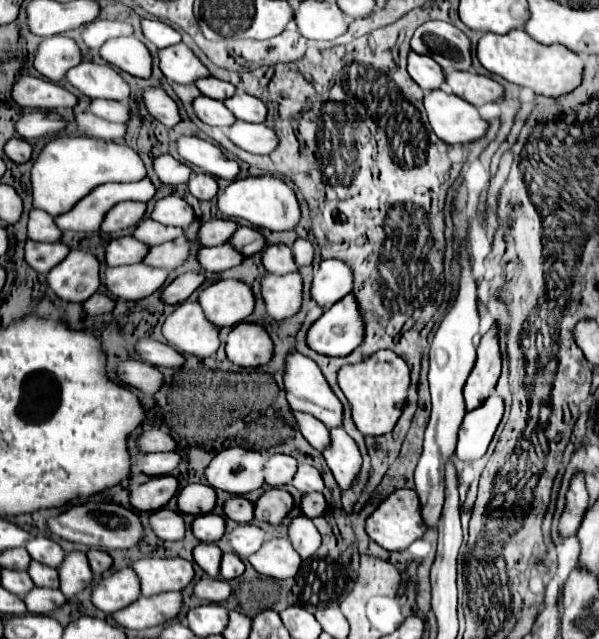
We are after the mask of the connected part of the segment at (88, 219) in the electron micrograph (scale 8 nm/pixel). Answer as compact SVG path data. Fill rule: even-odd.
M147 177L135 183L105 183L105 185L99 185L99 189L93 189L87 197L83 197L71 211L55 217L55 225L61 231L85 231L85 233L99 231L99 221L103 221L107 209L111 209L113 205L121 201L149 201L153 195L155 195L155 187Z

